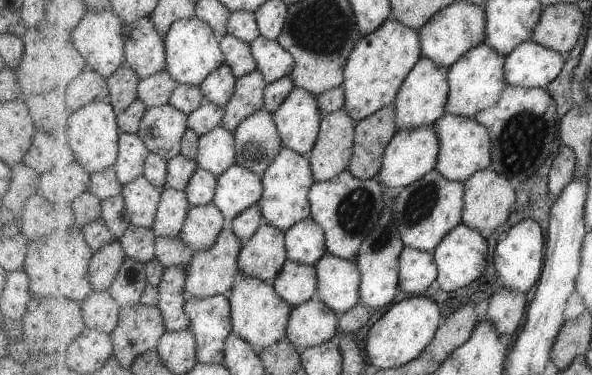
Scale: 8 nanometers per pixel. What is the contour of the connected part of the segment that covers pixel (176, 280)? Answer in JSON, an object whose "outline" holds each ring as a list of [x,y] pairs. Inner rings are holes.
{"outline":[[[183,266],[166,268],[160,287],[158,308],[164,313],[168,331],[189,330],[191,320],[186,312],[186,301],[190,298],[186,289],[188,270]]]}

